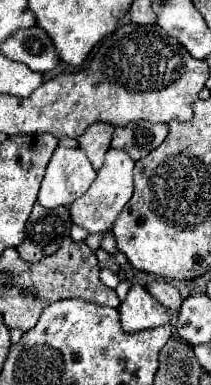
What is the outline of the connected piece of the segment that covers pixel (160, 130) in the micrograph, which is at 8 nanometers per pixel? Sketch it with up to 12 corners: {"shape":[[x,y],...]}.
{"shape":[[167,124],[115,128],[111,148],[145,158],[167,136]]}

